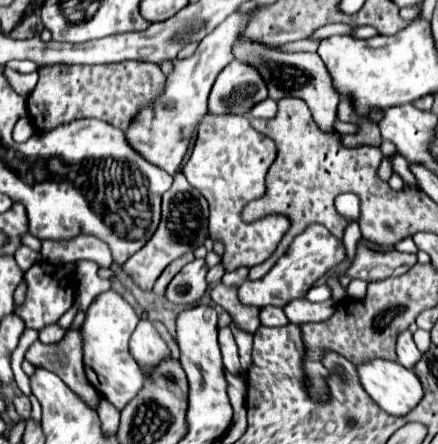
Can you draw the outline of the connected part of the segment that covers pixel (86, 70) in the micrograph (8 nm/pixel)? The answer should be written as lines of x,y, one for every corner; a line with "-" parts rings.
118,62
118,64
100,64
100,66
44,66
38,70
40,80
28,96
28,116
36,130
48,132
60,124
68,124
78,118
98,118
120,130
128,128
128,122
138,114
140,106
156,102
158,94
164,92
166,76
152,62

